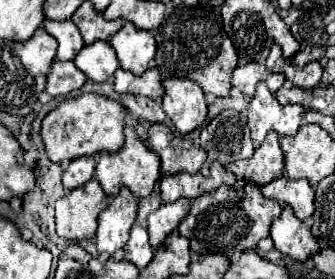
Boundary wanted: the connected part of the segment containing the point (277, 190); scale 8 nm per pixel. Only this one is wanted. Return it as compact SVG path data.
M278 177L278 179L270 181L268 185L264 185L262 193L268 199L276 199L280 205L290 205L294 209L294 215L302 221L306 217L310 217L314 211L314 207L312 207L314 191L306 179L292 181L288 177Z

